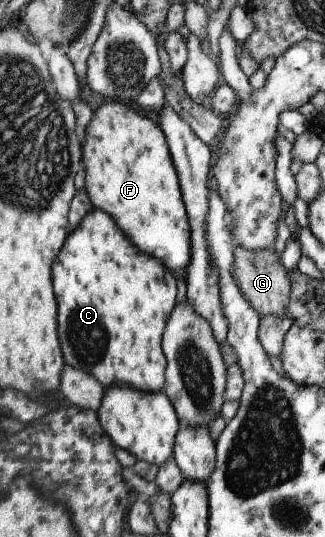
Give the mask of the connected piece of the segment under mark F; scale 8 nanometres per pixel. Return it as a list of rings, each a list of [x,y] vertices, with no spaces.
[[[105,99],[92,112],[90,128],[86,134],[86,144],[82,146],[82,164],[86,172],[85,189],[95,208],[106,211],[116,222],[116,226],[128,236],[128,240],[162,262],[176,279],[186,279],[186,270],[190,264],[190,224],[182,200],[182,191],[176,169],[166,144],[166,135],[162,128],[147,116],[141,116],[128,103]]]

